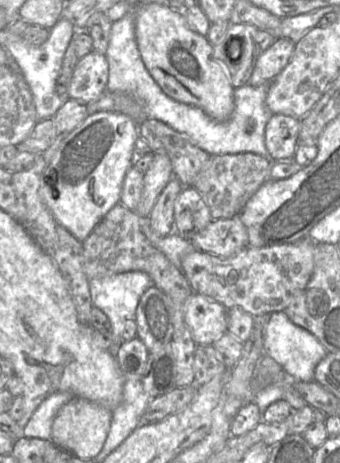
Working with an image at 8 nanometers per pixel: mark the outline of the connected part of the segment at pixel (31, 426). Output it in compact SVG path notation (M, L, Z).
M55 392L46 397L23 428L23 437L51 440L53 420L59 409L72 398L68 392Z

